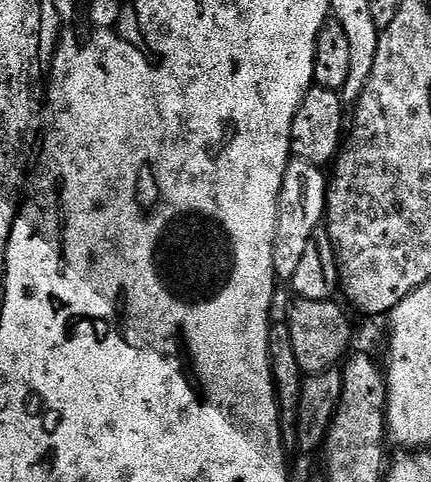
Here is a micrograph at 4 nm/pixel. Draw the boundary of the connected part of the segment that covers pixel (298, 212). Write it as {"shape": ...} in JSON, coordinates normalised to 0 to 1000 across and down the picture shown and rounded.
{"shape":[[[726,178],[705,197],[705,207],[687,230],[677,255],[677,324],[684,330],[671,338],[659,363],[640,463],[636,560],[643,575],[673,577],[682,560],[691,560],[691,544],[701,544],[701,525],[710,519],[710,502],[719,502],[729,477],[745,471],[754,454],[763,376],[756,365],[752,373],[749,361],[724,340],[768,342],[777,334],[803,274],[798,226],[803,216],[787,189]]]}

